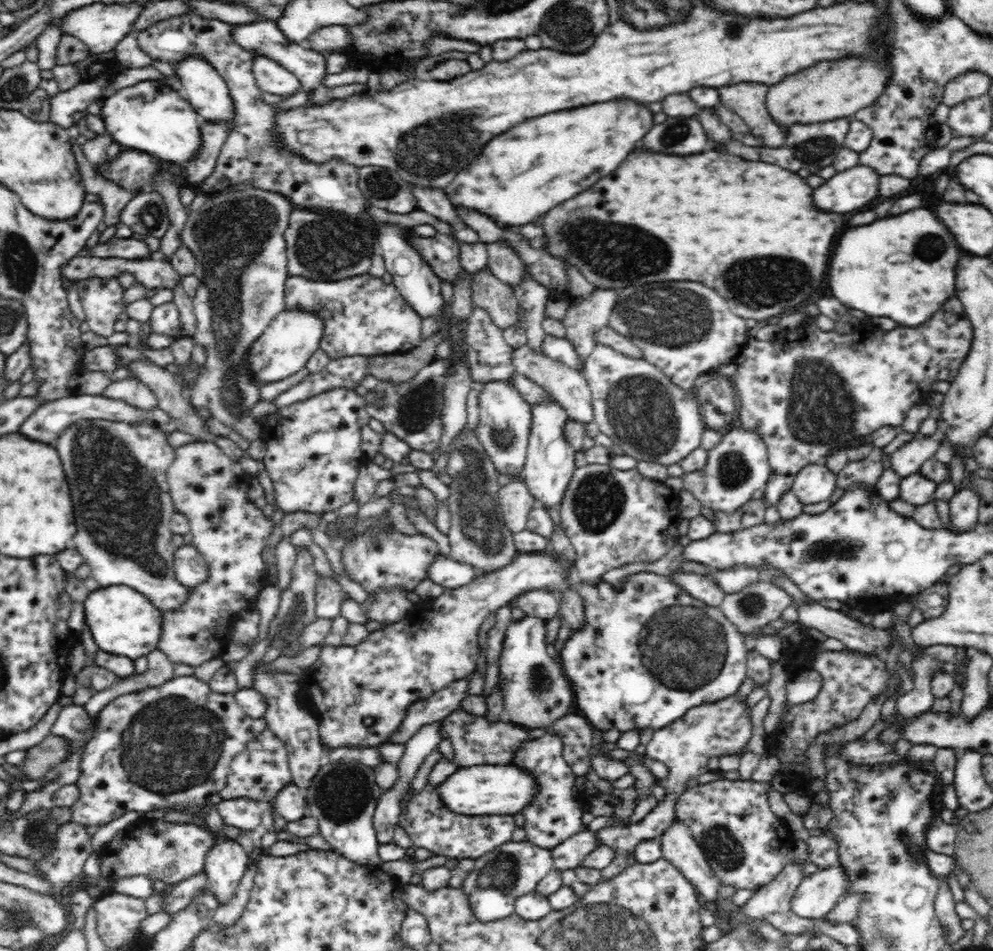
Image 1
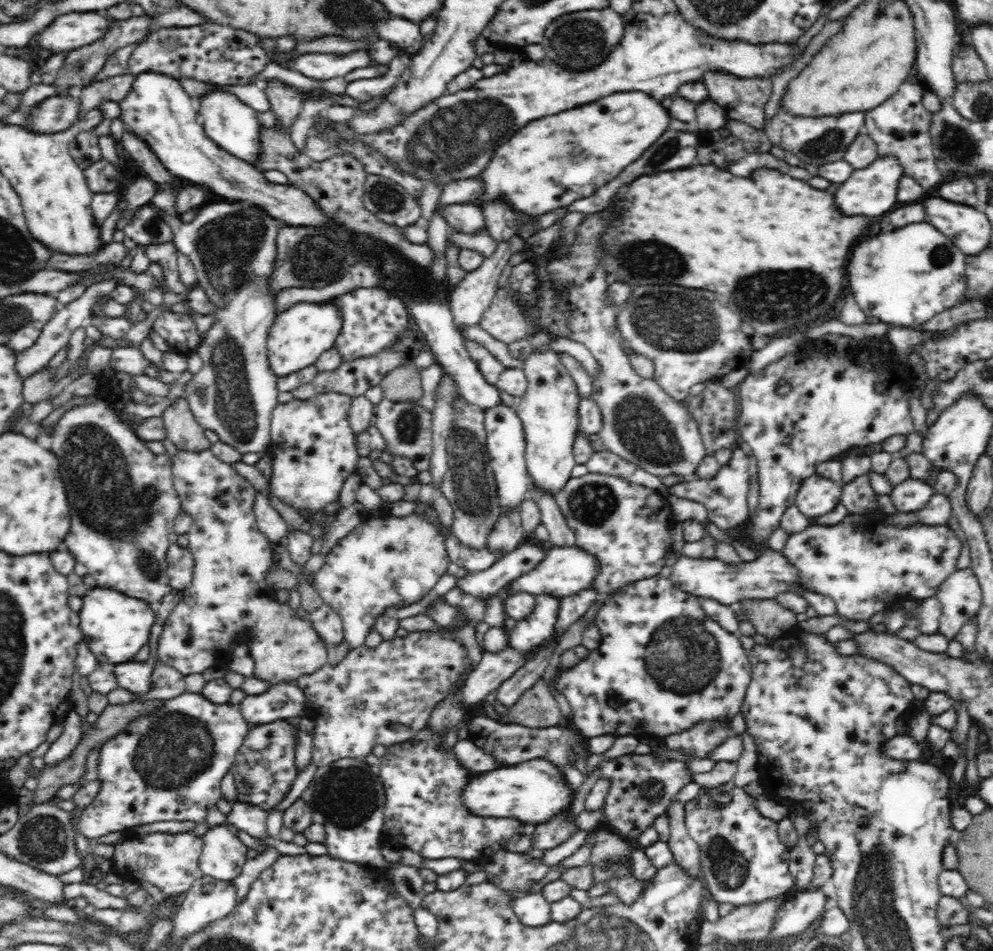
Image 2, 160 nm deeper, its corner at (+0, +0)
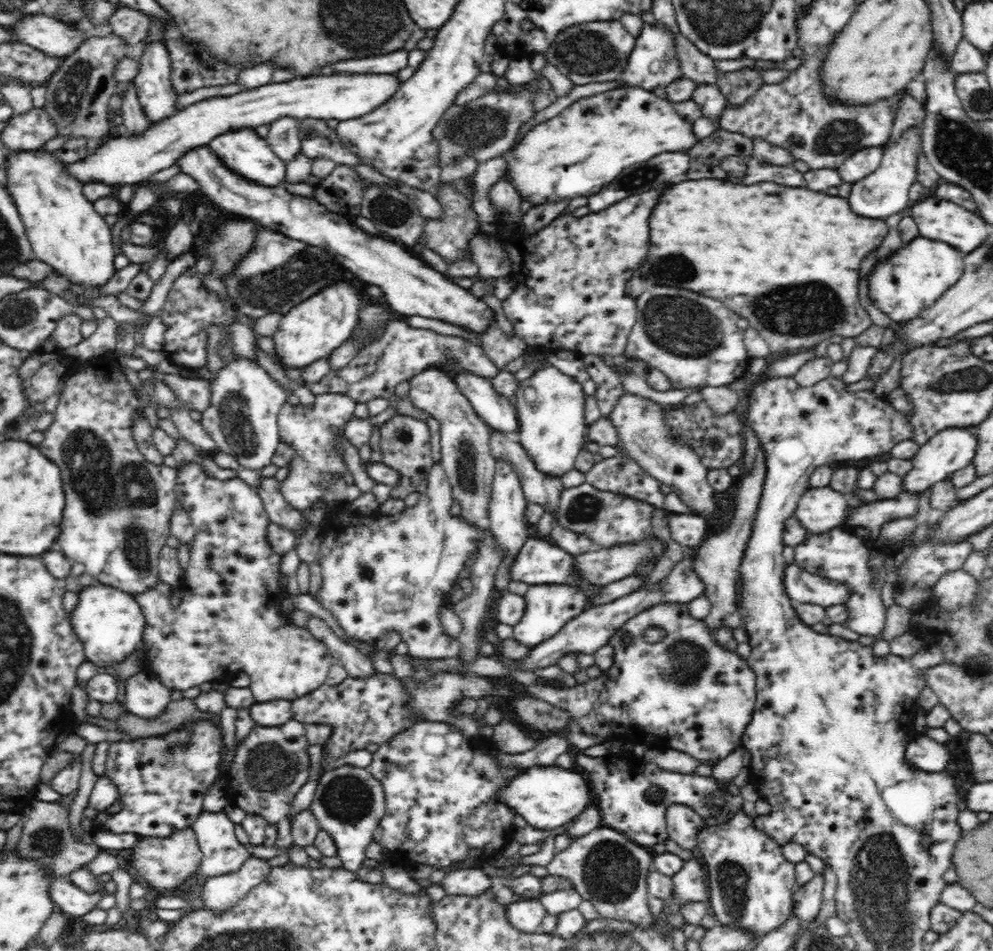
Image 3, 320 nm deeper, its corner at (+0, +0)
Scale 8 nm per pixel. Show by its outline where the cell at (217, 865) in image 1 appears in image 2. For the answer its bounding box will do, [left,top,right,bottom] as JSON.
[199,822,248,882]

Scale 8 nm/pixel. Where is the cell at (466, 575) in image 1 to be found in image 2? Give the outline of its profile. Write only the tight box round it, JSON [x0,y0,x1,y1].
[456,543,548,598]

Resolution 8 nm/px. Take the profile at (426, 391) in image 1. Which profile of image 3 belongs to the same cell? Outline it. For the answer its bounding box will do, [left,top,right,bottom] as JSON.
[380,414,433,500]

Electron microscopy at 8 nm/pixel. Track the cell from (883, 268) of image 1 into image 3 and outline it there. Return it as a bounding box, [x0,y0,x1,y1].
[868,238,965,322]

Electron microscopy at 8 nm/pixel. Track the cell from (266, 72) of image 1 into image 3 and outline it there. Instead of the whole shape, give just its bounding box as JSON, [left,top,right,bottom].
[266,116,307,163]

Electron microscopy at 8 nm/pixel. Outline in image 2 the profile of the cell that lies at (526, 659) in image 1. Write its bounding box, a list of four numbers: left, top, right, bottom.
[508,594,560,653]

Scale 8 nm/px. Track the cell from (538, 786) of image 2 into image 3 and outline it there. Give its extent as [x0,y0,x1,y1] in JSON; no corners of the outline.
[496,764,595,831]

